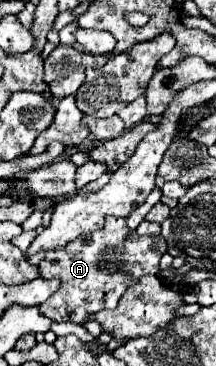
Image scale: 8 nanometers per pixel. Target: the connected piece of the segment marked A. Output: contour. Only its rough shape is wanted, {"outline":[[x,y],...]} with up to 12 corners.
{"outline":[[121,217],[49,251],[39,277],[61,287],[39,305],[87,323],[113,309],[167,245]]}

